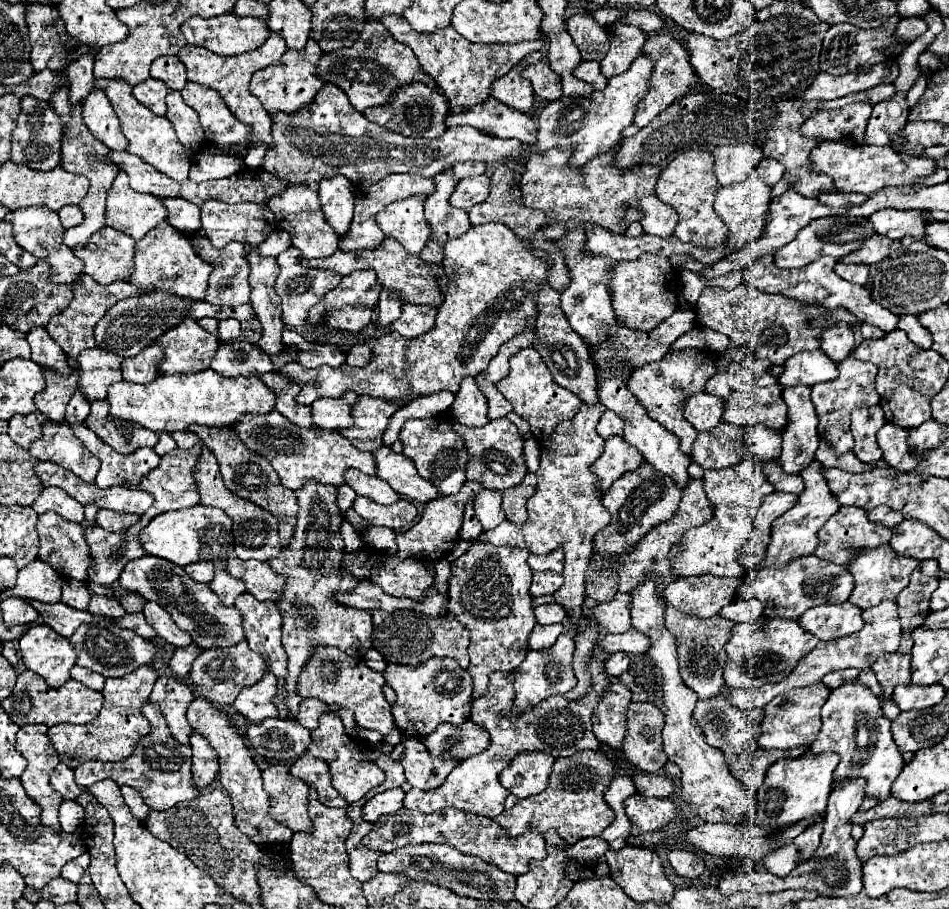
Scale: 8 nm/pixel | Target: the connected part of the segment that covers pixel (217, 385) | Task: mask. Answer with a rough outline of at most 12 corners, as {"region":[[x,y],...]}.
{"region":[[212,369],[108,387],[110,413],[152,431],[264,415],[260,377]]}

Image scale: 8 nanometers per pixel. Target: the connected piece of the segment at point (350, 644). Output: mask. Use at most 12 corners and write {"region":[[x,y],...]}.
{"region":[[336,487],[294,491],[298,525],[270,567],[288,653],[286,705],[316,645],[364,657],[370,611],[336,603],[342,573]]}

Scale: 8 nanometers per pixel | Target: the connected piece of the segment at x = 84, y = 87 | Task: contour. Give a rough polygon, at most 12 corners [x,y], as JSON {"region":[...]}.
{"region":[[80,57],[68,65],[68,97],[80,105],[94,91],[92,61]]}

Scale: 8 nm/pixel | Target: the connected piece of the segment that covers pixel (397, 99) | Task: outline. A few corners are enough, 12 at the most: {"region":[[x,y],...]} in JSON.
{"region":[[408,83],[364,117],[406,137],[438,139],[448,99]]}

